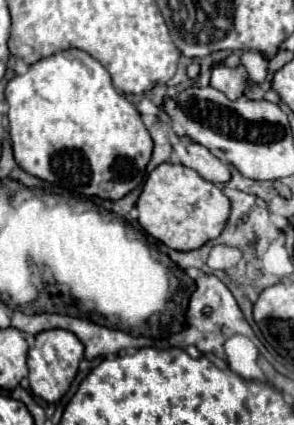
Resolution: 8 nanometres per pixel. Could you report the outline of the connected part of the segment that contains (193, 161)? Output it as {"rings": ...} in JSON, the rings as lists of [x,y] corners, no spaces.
{"rings":[[[175,138],[173,150],[181,158],[181,164],[193,168],[197,174],[201,174],[205,180],[213,184],[223,184],[231,178],[229,166],[215,158],[205,146],[189,142],[189,138]]]}

